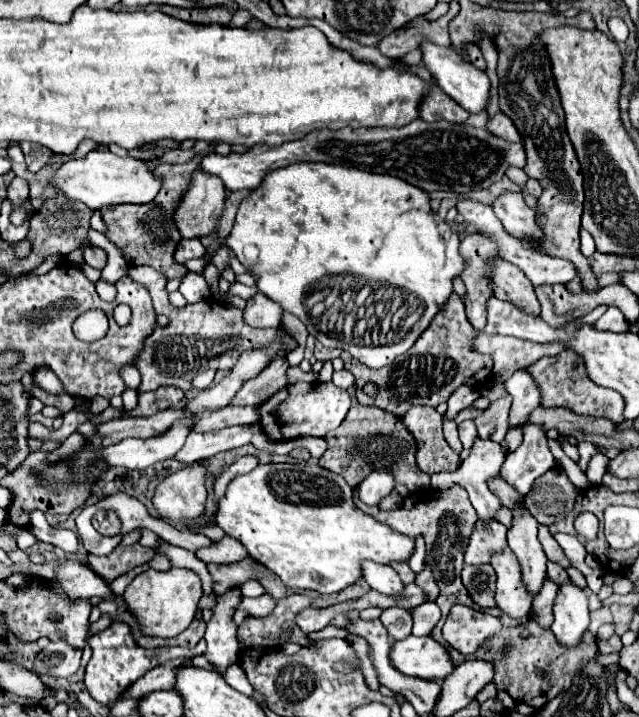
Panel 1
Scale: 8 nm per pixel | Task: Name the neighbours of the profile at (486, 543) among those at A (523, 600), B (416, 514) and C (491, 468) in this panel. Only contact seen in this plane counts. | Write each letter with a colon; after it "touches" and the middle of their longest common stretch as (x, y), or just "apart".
A: touches (497, 552)
B: touches (468, 541)
C: touches (485, 520)

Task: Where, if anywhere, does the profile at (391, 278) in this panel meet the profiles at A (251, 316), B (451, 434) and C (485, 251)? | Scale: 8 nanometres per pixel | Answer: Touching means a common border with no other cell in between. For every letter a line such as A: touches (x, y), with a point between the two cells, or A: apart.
A: touches (271, 299)
B: apart
C: touches (462, 258)

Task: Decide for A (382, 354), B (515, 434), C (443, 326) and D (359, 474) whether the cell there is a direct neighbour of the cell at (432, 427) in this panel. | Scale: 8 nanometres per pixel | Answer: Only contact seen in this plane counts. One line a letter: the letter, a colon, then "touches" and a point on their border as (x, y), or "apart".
A: apart
B: apart
C: touches (419, 405)
D: touches (413, 438)

